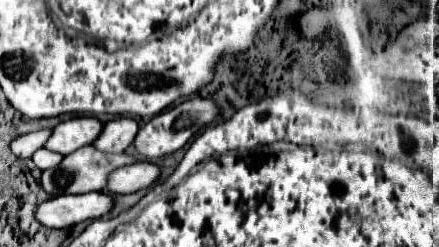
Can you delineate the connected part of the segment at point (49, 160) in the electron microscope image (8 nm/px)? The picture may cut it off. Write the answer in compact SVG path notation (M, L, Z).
M39 149L39 151L33 153L33 161L39 169L51 169L51 167L57 167L63 161L63 155L49 151L49 149Z

